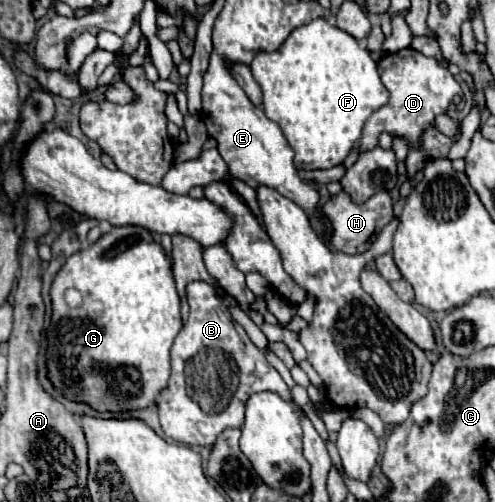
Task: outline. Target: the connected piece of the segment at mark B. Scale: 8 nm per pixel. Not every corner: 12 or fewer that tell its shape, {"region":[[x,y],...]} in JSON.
{"region":[[208,283],[156,405],[168,437],[212,445],[252,393],[292,395]]}

